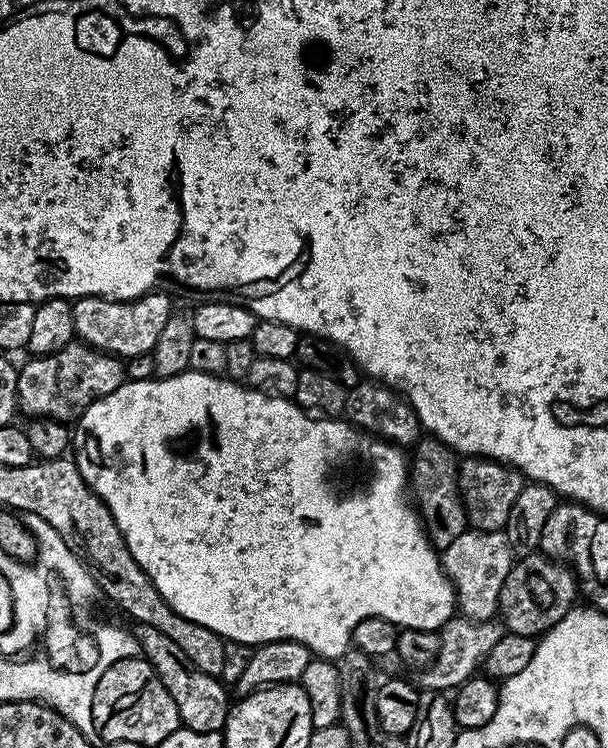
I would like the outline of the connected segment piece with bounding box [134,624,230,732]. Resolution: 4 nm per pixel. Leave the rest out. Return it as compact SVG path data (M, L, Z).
M136 624L134 635L140 643L143 659L148 660L158 678L162 678L162 686L170 690L170 698L174 698L180 711L181 725L195 732L220 732L228 717L229 689L217 677L202 674L202 670L198 670L198 666L186 658L186 653L171 638L166 638L166 634L154 630L154 626Z

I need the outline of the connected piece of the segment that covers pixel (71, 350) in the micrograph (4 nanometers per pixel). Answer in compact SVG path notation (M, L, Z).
M79 342L29 361L29 364L21 363L16 374L16 403L28 418L48 416L52 420L75 422L95 400L114 394L126 382L126 364L121 357L107 356Z

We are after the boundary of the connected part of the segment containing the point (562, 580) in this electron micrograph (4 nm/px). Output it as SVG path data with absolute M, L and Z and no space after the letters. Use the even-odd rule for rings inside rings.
M543 554L522 556L506 574L506 582L502 582L498 616L508 632L539 638L562 622L577 600L578 585L571 568Z

